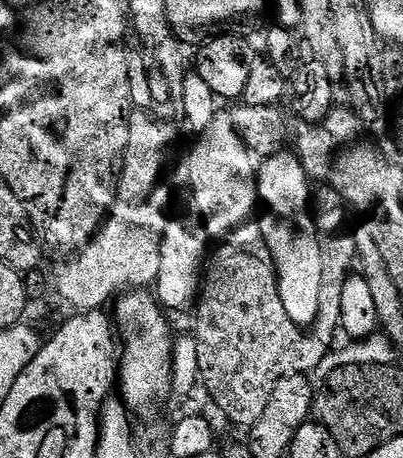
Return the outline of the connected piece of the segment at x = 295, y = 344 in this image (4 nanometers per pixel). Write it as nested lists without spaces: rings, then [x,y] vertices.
[[[322,185],[318,190],[321,191],[318,194],[316,191],[315,194],[318,230],[316,233],[319,235],[323,256],[323,288],[319,292],[319,316],[313,321],[308,332],[295,325],[291,316],[287,316],[287,311],[283,308],[283,300],[279,300],[276,273],[264,257],[263,259],[256,258],[253,252],[225,244],[222,245],[222,250],[217,250],[214,254],[212,251],[203,270],[203,281],[195,303],[199,382],[202,387],[205,385],[210,400],[235,425],[242,428],[253,426],[259,420],[259,416],[263,416],[267,403],[271,401],[271,392],[275,392],[275,384],[279,384],[279,380],[296,374],[308,375],[309,370],[315,369],[324,360],[333,337],[341,330],[343,284],[347,284],[357,262],[357,249],[352,233],[344,234],[341,231],[345,226],[345,214],[347,215],[345,198],[338,190],[330,186]]]

